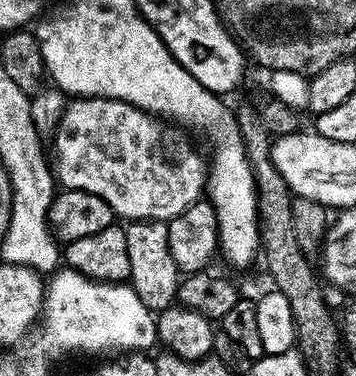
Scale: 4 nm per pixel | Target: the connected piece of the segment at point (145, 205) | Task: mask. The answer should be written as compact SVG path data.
M76 97L69 100L66 111L62 115L62 119L56 125L54 130L54 138L56 137L56 177L64 189L81 189L82 191L90 191L94 195L98 195L102 199L106 199L106 203L110 203L113 214L117 218L128 217L129 222L133 221L166 221L178 216L182 211L186 211L186 207L190 207L198 200L201 200L202 194L206 189L206 161L200 158L198 150L192 146L192 141L184 133L185 130L179 124L169 123L167 120L161 119L159 116L151 113L145 113L136 105L131 105L125 101L115 101L109 97Z

